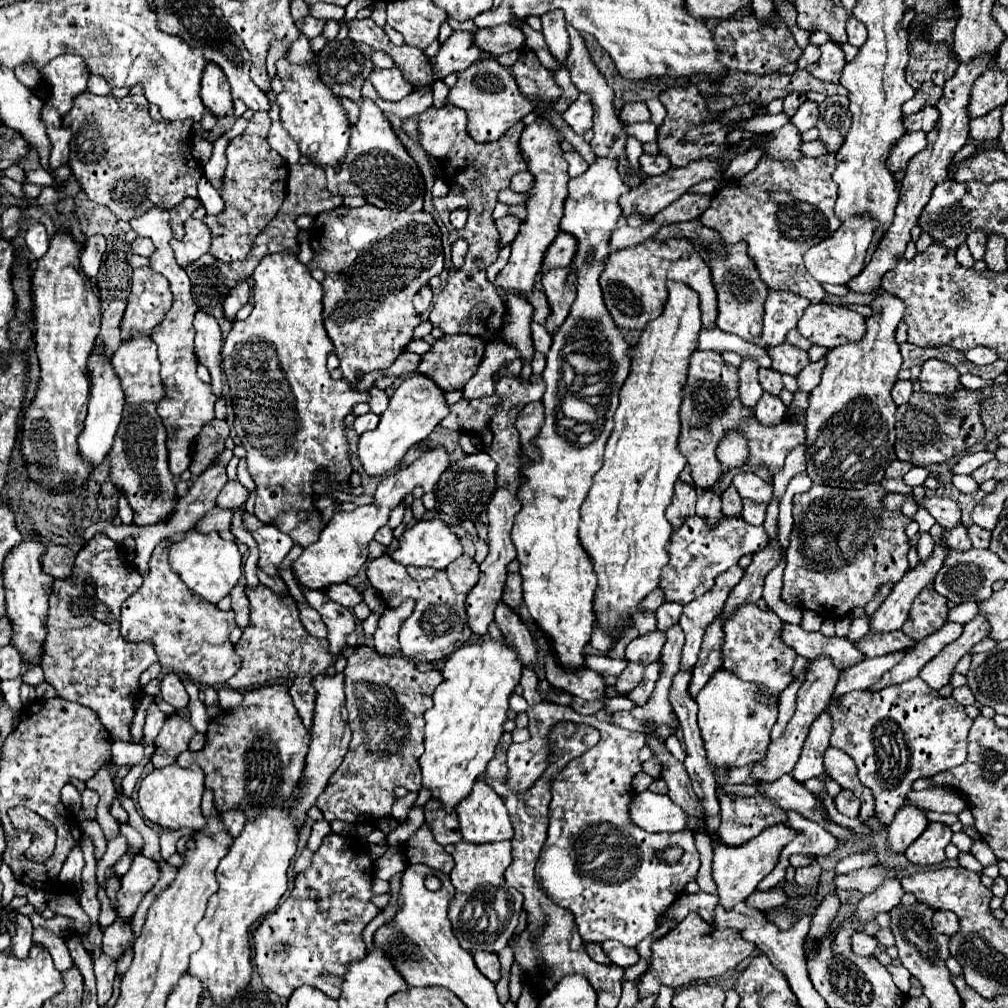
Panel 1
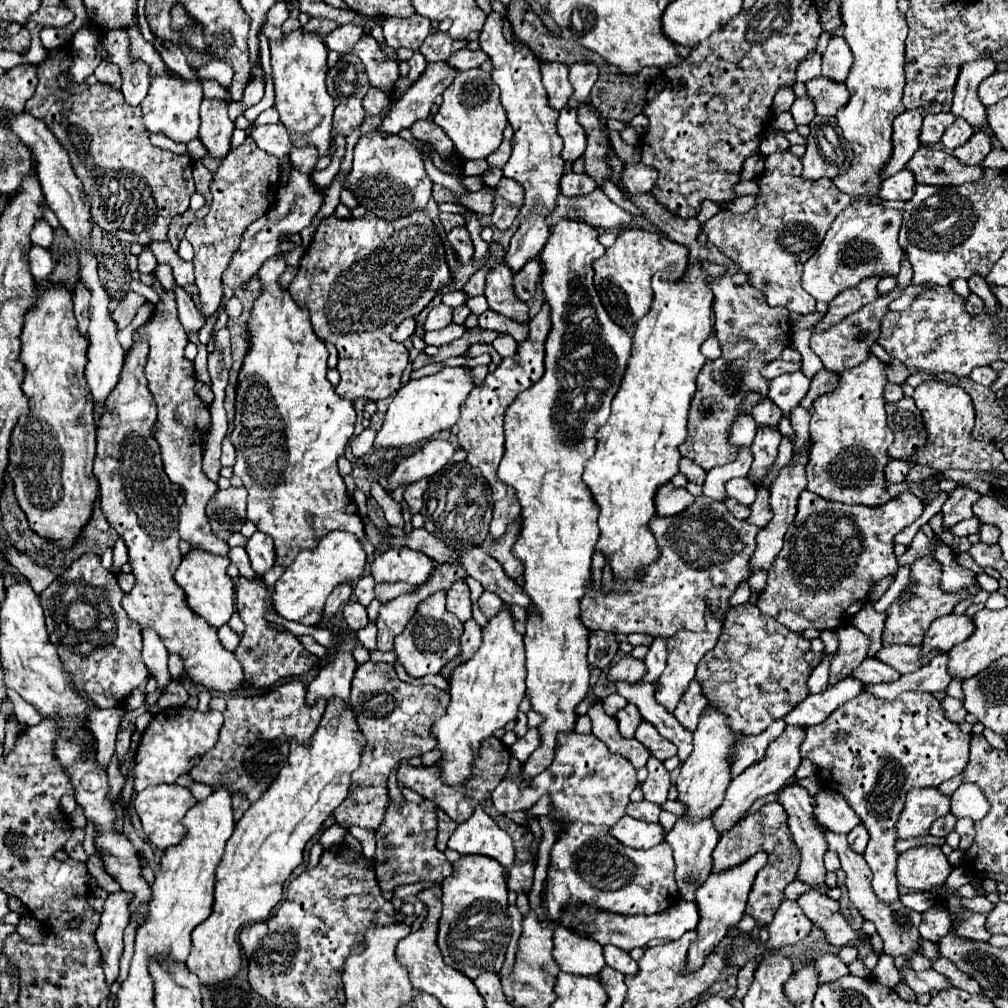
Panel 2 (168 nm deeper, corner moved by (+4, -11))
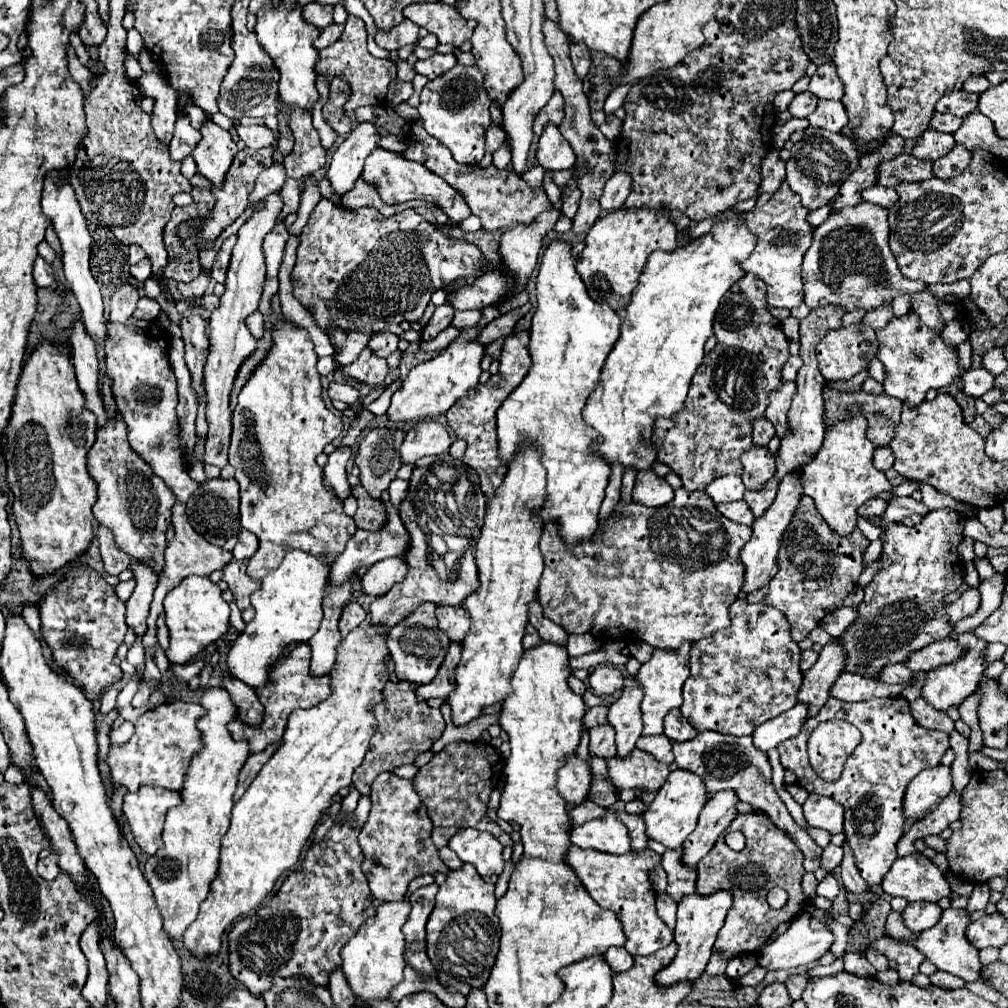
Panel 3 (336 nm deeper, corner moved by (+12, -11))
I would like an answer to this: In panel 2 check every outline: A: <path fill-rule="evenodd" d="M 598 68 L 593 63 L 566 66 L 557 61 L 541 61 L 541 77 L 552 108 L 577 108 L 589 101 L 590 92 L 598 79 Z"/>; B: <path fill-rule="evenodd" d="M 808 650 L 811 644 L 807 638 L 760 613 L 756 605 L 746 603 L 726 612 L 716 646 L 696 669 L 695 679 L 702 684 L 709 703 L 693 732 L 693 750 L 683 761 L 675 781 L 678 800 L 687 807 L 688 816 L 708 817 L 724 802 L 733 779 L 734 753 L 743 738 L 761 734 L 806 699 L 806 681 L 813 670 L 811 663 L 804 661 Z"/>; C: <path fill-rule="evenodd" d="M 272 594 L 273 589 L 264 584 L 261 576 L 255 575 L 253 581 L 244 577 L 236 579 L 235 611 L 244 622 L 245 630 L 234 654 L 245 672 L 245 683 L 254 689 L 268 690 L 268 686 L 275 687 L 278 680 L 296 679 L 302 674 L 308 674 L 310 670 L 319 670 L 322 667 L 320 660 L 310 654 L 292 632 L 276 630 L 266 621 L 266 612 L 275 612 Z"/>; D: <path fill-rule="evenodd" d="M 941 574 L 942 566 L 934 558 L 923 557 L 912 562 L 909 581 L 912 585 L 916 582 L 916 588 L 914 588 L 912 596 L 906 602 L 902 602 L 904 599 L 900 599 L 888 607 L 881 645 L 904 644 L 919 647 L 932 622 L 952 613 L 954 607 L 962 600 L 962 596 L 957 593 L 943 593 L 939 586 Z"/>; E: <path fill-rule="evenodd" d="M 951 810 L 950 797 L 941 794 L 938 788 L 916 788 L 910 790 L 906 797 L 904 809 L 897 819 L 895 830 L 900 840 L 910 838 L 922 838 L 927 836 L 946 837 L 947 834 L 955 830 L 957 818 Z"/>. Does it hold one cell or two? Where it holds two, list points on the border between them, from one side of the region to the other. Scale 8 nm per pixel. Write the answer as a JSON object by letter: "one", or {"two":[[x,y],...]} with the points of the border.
{"A":{"two":[[569,67],[568,80],[572,91],[566,102],[567,105]]},"B":{"two":[[708,703],[720,709],[727,716],[728,723],[736,731],[742,731],[746,735]]},"C":"one","D":"one","E":{"two":[[949,813],[938,817],[931,824],[929,827],[930,834]]}}

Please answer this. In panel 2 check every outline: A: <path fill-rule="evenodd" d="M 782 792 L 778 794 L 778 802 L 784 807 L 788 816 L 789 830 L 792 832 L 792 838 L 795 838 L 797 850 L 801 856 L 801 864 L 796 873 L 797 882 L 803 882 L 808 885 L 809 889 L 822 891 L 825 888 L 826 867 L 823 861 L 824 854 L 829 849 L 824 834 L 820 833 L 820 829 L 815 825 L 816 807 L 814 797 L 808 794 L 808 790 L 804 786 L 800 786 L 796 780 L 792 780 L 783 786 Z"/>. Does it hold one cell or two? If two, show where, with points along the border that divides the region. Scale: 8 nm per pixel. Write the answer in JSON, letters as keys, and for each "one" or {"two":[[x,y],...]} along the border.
{"A":"one"}

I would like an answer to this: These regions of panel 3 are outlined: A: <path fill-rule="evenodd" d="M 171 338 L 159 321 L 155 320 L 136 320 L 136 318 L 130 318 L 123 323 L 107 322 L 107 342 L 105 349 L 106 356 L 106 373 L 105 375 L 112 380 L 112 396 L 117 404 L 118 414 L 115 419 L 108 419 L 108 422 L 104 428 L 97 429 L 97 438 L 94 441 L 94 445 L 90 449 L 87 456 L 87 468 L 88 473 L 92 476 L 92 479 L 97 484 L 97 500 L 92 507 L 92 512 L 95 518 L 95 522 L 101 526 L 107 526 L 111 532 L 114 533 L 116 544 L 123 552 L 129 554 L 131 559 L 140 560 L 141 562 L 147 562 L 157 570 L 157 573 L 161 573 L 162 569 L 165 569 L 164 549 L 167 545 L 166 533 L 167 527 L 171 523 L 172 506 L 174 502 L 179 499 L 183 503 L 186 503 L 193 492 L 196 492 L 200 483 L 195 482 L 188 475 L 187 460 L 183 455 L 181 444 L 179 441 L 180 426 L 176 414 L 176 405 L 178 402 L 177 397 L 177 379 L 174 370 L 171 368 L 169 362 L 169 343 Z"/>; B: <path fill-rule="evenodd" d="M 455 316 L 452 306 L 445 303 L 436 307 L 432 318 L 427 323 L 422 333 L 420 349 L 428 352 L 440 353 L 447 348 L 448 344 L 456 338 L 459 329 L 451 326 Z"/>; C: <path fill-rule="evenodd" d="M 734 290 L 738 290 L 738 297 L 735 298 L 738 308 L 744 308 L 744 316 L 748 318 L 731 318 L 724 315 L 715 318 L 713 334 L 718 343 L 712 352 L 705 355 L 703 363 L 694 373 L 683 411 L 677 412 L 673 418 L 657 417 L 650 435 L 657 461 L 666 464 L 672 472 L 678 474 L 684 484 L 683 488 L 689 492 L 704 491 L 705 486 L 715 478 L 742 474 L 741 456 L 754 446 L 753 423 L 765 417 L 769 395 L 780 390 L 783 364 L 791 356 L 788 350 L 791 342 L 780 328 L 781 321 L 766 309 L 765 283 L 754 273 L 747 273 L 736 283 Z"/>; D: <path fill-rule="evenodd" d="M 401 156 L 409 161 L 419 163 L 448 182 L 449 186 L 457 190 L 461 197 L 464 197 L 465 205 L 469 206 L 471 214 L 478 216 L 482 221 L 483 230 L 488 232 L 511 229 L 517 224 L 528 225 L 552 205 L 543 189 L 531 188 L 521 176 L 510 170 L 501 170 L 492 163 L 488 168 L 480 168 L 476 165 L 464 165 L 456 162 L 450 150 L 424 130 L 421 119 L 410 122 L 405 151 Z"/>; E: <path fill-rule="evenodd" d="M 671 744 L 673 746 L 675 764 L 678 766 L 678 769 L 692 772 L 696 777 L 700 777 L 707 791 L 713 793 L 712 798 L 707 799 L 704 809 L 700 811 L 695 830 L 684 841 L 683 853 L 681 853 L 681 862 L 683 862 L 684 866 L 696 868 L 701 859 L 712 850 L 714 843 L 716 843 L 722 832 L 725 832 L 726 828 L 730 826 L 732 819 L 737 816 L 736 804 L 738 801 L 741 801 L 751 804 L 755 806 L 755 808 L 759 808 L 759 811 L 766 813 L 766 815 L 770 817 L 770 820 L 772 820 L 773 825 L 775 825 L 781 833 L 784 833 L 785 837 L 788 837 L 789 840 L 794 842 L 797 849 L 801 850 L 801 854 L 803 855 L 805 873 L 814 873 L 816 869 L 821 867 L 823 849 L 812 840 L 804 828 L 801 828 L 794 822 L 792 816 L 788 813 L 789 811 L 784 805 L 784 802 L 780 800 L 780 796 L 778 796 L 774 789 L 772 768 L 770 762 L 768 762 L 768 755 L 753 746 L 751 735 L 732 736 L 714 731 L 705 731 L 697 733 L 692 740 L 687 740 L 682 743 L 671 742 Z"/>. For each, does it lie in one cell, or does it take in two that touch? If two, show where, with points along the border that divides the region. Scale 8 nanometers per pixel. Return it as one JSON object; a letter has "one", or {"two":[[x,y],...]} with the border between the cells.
{"A":{"two":[[119,412],[126,426],[127,440],[131,449],[164,482],[176,499]]},"B":{"two":[[450,325],[444,327],[430,340],[423,341]]},"C":"one","D":"one","E":{"two":[[713,793],[730,789],[739,800]]}}

